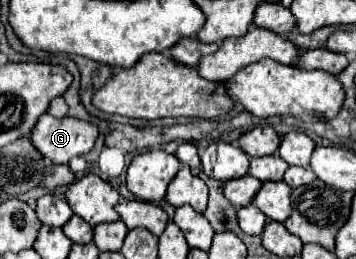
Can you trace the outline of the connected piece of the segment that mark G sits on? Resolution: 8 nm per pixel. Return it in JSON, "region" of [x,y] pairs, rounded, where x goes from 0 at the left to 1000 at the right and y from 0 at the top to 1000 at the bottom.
{"region":[[[126,432],[87,510],[87,541],[104,579],[160,625],[188,633],[205,602],[244,595],[278,525],[278,494],[261,471],[205,448],[154,456]]]}

